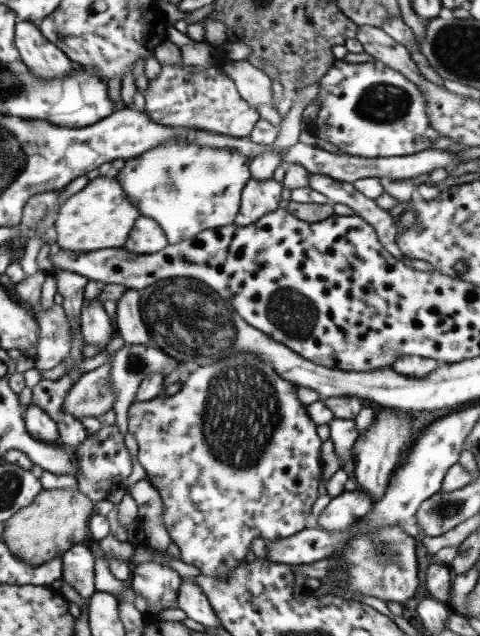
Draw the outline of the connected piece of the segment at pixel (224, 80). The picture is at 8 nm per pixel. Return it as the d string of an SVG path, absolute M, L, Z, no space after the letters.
M217 55L217 61L208 65L204 71L190 73L178 64L162 64L160 74L149 81L145 93L145 110L154 122L174 127L187 126L198 130L207 130L229 137L248 137L260 113L250 106L237 91L235 82L222 70L227 58Z

